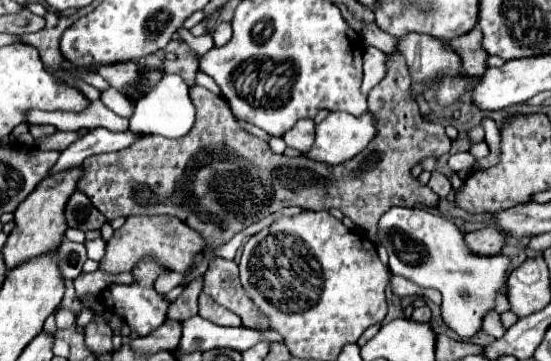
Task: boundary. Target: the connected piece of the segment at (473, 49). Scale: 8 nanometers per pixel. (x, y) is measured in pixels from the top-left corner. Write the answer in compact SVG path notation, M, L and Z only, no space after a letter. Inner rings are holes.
M478 28L470 30L468 34L456 40L448 40L448 46L452 46L452 50L456 50L456 54L460 54L462 58L464 74L472 74L472 78L478 78L486 70L488 54L480 48L480 42L482 42L482 32Z

